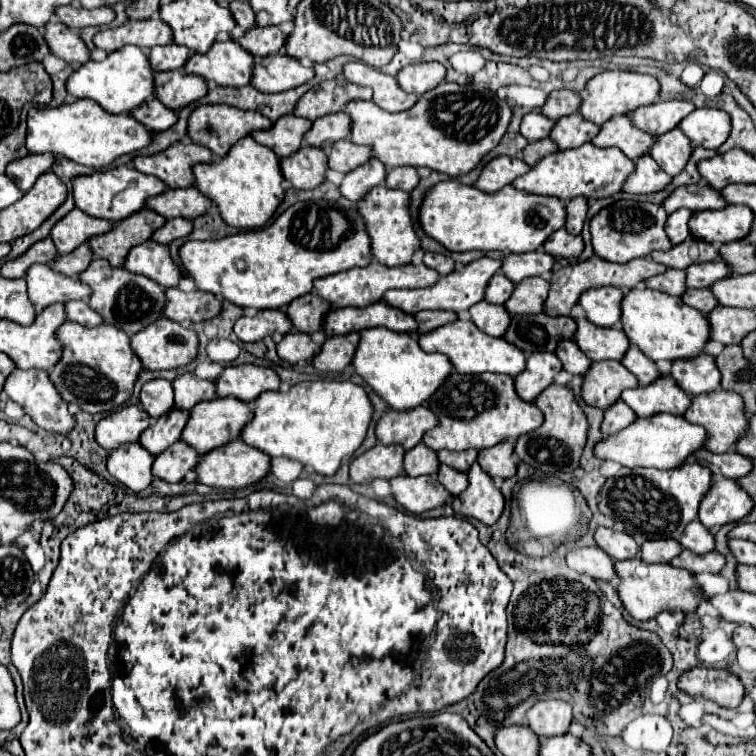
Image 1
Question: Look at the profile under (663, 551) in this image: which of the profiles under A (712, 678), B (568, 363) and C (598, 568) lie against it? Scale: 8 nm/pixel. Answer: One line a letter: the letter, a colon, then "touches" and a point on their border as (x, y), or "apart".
A: apart
B: apart
C: apart

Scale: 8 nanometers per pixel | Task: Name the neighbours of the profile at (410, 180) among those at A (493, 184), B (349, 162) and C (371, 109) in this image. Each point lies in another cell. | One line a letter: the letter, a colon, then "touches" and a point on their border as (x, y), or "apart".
A: apart
B: apart
C: touches (402, 166)

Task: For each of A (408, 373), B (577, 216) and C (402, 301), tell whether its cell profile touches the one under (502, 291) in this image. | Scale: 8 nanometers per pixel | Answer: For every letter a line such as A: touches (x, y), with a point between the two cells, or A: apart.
A: apart
B: apart
C: touches (488, 282)

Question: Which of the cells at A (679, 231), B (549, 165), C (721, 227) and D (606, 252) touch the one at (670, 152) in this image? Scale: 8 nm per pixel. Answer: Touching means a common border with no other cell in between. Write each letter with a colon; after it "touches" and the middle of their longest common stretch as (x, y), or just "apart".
A: apart
B: apart
C: apart
D: apart

